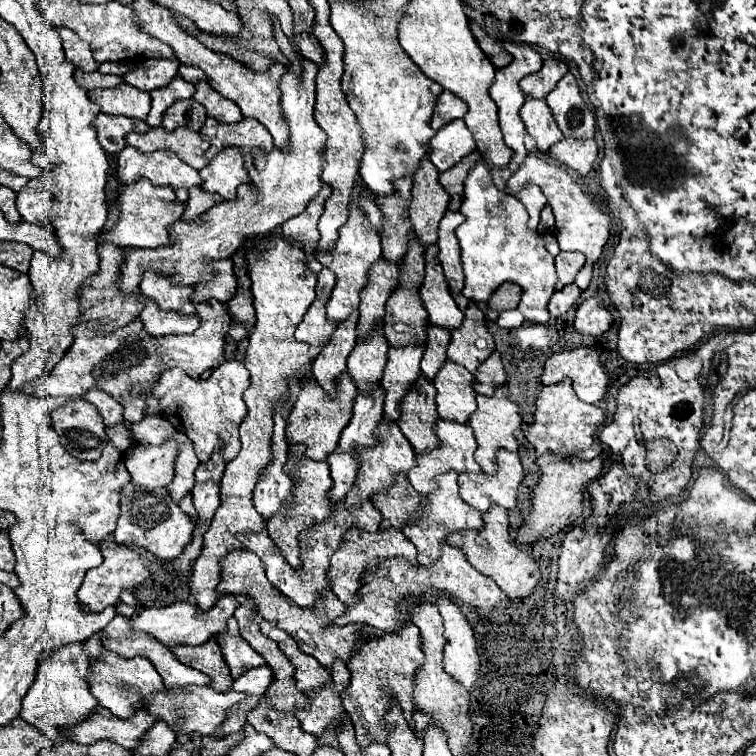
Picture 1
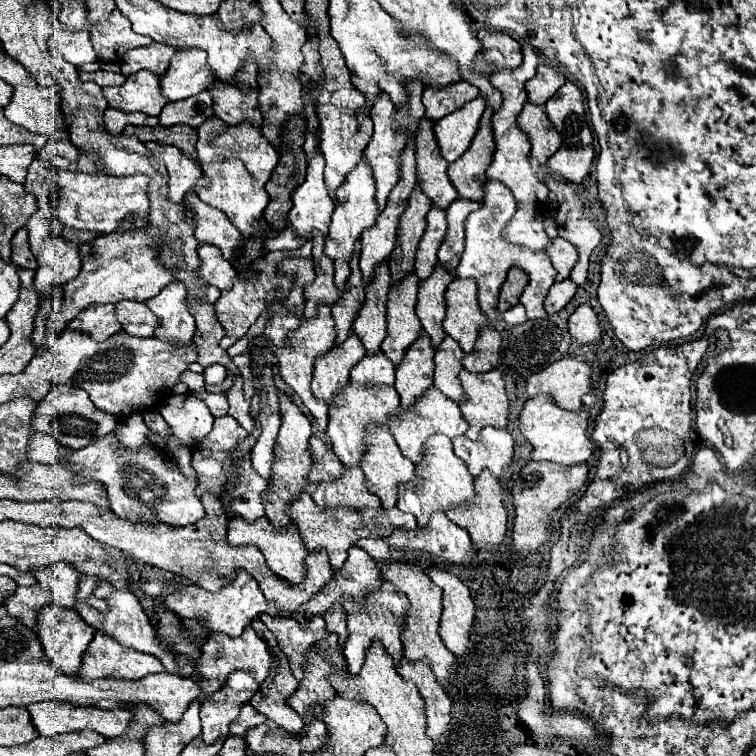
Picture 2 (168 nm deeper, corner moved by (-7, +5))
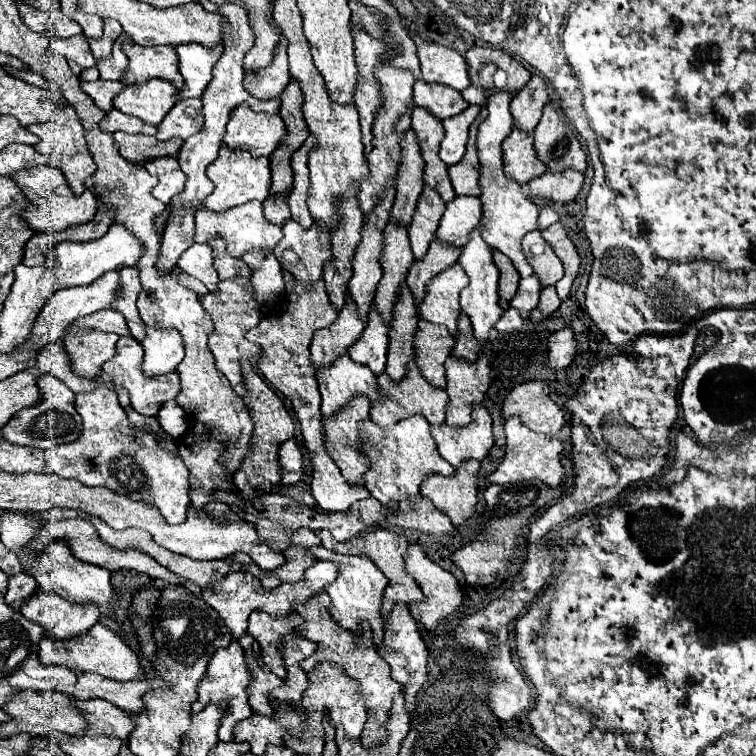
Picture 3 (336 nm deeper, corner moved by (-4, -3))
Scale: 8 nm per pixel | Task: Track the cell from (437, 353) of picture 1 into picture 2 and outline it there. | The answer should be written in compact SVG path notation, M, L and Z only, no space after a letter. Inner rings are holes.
M437 265L433 275L427 281L419 283L417 317L421 319L423 329L429 333L433 347L439 347L439 343L445 339L445 331L443 331L443 321L447 315L445 291L451 281L453 275L449 275L441 265Z

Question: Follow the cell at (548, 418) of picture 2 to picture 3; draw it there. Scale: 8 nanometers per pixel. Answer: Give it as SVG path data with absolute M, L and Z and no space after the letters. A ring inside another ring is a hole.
M510 417L504 423L504 433L506 433L506 455L496 467L492 475L488 475L488 483L498 483L498 485L508 485L508 483L520 483L520 481L530 481L538 479L546 483L548 487L558 487L562 477L564 477L564 467L562 467L562 451L564 445L560 439L546 437L542 433L534 433L528 427L522 425L518 417Z

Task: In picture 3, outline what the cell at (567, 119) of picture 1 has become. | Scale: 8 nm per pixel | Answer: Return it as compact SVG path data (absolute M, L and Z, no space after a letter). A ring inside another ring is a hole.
M544 107L542 119L536 125L532 139L534 149L538 153L538 161L546 165L546 171L556 173L566 169L586 169L586 153L582 151L582 145L576 139L574 131L566 129L558 107Z

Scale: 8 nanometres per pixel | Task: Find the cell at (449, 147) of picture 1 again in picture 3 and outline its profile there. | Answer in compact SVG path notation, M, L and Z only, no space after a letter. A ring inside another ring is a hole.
M470 105L466 111L444 119L444 141L440 145L440 159L446 165L454 165L462 159L464 151L466 151L466 141L468 141L468 127L472 125L472 121L476 119L476 115L480 113L478 105Z

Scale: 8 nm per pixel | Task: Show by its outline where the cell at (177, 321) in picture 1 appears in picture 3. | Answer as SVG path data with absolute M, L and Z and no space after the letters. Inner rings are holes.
M114 309L96 311L94 315L86 315L82 319L76 319L68 327L68 335L78 335L80 331L88 331L88 329L96 329L96 331L104 331L104 333L116 333L120 337L130 335L128 327L126 327L126 319Z

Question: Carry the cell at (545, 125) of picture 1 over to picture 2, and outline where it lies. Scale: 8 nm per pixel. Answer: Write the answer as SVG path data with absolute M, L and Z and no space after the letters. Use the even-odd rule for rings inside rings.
M527 103L519 115L519 127L529 135L531 141L531 157L535 157L541 165L561 149L561 137L553 131L553 123L545 115L545 107L537 107L535 103Z

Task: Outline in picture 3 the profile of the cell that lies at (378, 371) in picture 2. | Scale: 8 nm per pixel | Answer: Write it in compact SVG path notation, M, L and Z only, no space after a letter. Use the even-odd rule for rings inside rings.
M372 303L364 331L354 341L354 345L350 345L348 353L354 361L368 365L374 373L382 373L386 369L386 347L388 347L388 327Z

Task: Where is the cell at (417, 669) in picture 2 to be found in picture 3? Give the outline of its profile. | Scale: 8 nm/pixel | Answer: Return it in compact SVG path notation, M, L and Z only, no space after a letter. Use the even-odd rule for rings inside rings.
M394 605L388 621L384 621L384 641L382 647L378 647L378 653L388 661L388 665L392 667L392 679L400 681L404 691L406 691L406 703L408 703L408 711L414 711L414 701L416 701L416 693L422 687L422 683L426 681L426 645L420 637L418 631L418 623L414 621L414 617L410 615L410 611L406 609L406 605Z

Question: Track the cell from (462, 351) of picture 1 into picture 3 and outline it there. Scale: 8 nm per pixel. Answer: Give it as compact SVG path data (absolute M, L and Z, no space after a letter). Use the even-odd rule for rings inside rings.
M454 263L442 271L442 275L430 279L426 285L426 295L418 307L422 319L438 325L446 325L452 335L456 335L456 319L460 313L460 291L466 287L466 273Z

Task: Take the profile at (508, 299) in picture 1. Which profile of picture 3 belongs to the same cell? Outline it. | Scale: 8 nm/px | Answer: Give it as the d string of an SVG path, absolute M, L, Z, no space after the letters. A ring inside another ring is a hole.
M492 249L492 259L500 271L500 303L502 303L502 309L508 309L512 297L516 295L520 275L514 269L514 265L510 263L510 259L506 259L506 255Z

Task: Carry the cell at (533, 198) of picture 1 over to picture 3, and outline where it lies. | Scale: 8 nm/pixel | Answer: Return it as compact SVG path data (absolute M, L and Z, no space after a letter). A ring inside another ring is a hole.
M494 93L488 101L488 117L486 121L478 127L476 135L476 147L478 147L478 161L480 161L480 201L482 201L482 239L492 247L502 251L520 277L530 277L532 267L526 263L522 255L522 237L534 229L538 229L538 207L526 197L522 187L518 183L512 183L502 171L502 141L510 135L514 127L514 119L510 115L510 101L512 93Z

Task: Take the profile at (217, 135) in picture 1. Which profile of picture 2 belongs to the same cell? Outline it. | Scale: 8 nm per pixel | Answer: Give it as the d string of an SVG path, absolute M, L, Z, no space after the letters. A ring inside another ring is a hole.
M209 117L197 131L199 131L199 141L197 141L199 163L209 163L213 159L237 157L245 163L247 171L253 175L257 189L265 187L265 183L271 179L271 173L279 161L279 153L273 151L273 147L261 135L261 127L251 125L247 121L239 123L239 125L227 125L227 123L221 123L221 119L217 119L217 117Z

